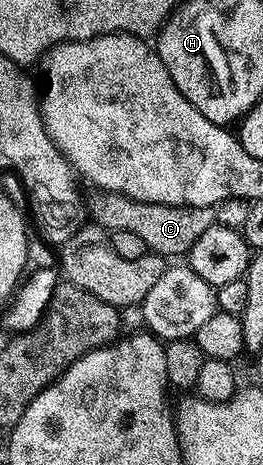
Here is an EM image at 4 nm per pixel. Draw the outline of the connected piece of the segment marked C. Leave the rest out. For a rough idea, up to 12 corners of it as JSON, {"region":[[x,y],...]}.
{"region":[[119,192],[90,201],[94,223],[129,230],[148,253],[186,257],[215,208],[141,202]]}

